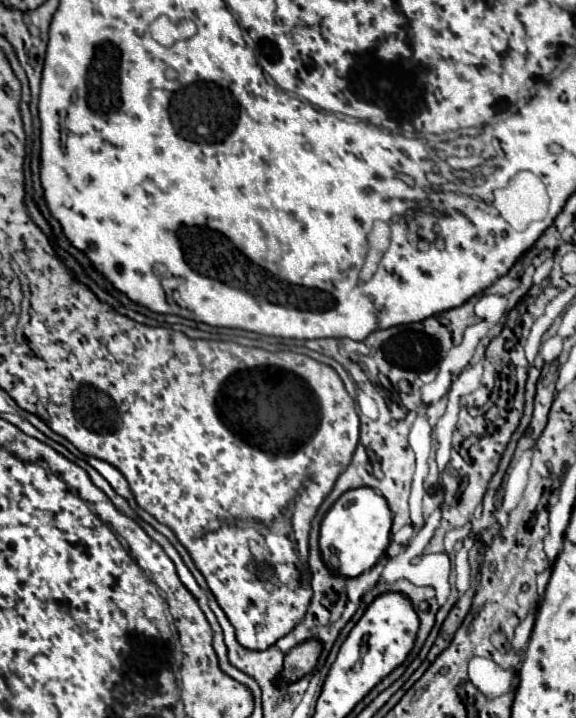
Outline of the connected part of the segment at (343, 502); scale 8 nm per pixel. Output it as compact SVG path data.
M357 487L345 491L329 509L321 523L321 553L325 563L329 563L331 549L335 549L339 557L337 573L343 577L357 577L363 571L371 569L379 557L383 557L391 537L391 509L387 499L379 495L371 487Z

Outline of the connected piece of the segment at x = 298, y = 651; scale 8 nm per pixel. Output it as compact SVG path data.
M307 639L307 641L295 645L285 655L285 669L281 673L283 681L297 681L303 675L311 673L317 665L319 655L321 655L321 643L317 639Z

